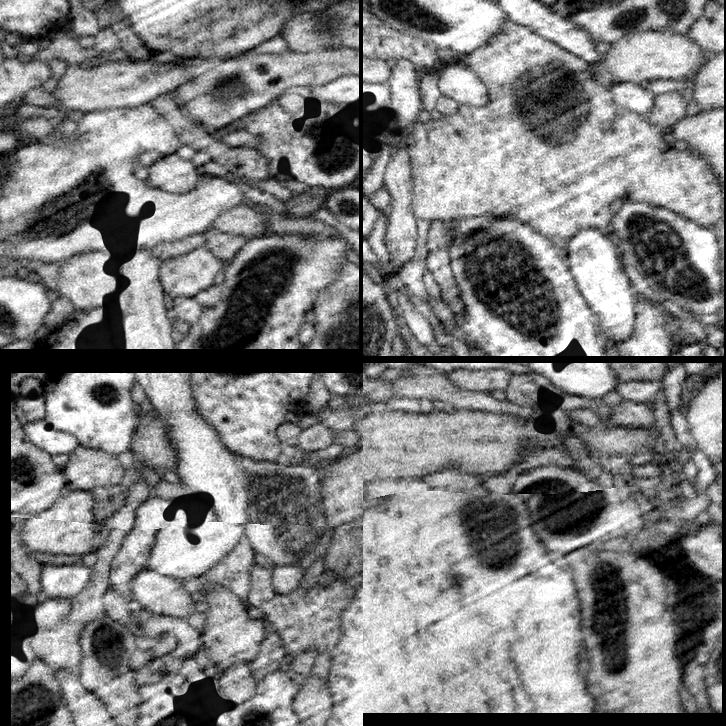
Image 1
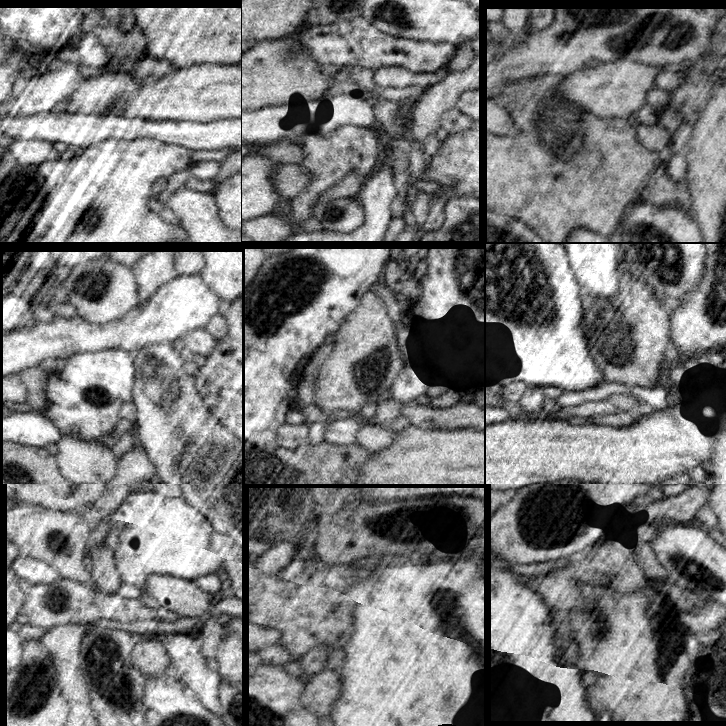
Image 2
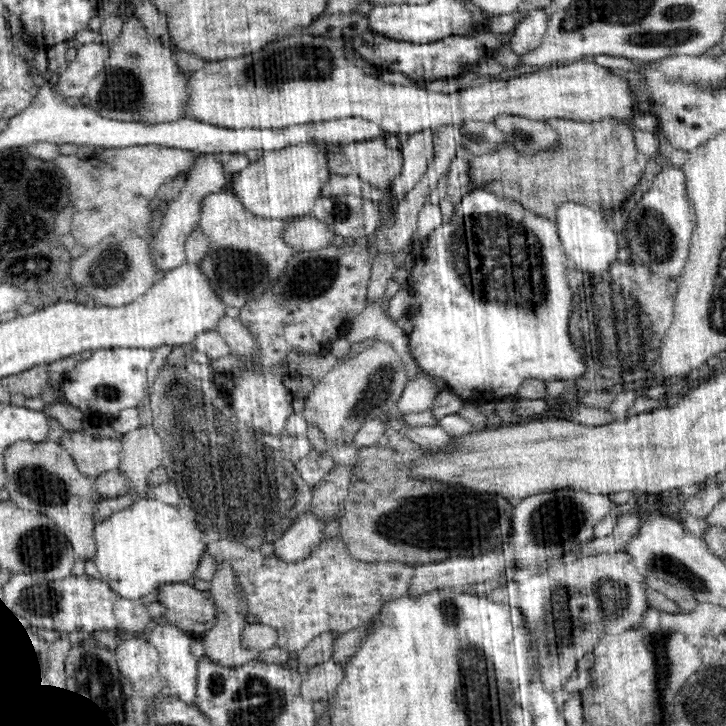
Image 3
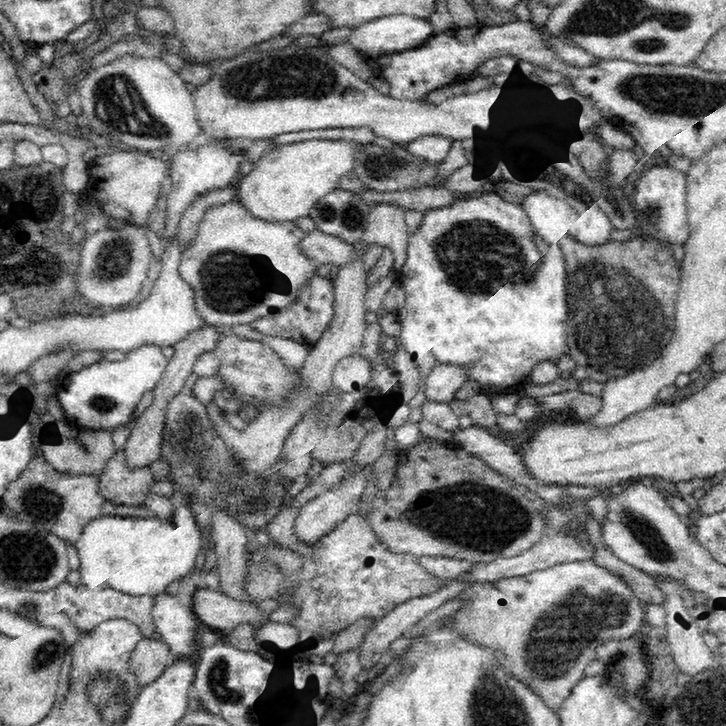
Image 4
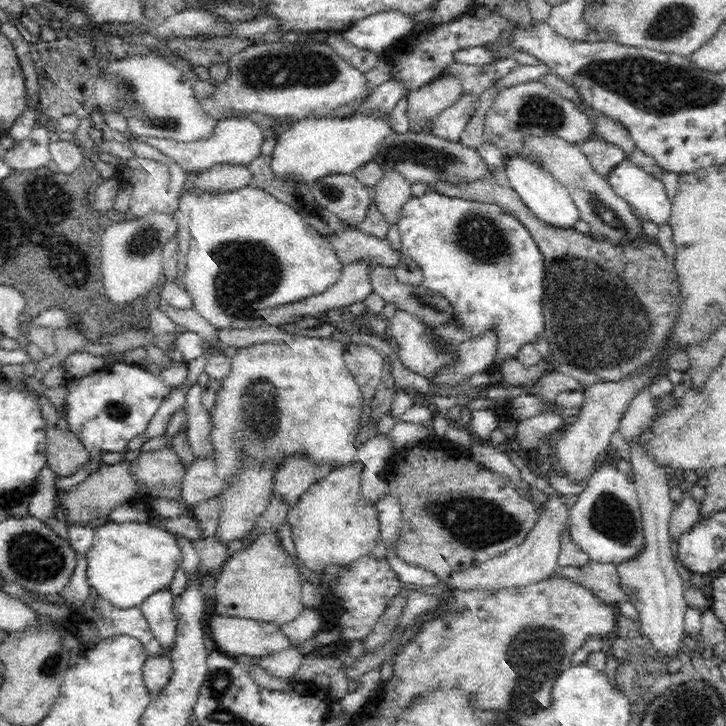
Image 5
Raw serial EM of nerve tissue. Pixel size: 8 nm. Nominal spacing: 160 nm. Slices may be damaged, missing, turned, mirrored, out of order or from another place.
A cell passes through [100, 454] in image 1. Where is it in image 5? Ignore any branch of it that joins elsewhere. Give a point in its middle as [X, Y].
[65, 453]

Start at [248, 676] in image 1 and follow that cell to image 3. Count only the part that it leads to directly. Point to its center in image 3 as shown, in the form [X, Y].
[223, 643]

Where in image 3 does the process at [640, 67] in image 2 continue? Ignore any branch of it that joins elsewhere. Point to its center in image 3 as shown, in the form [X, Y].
[300, 79]

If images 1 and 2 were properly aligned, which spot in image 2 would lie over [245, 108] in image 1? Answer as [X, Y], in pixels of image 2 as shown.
[246, 118]

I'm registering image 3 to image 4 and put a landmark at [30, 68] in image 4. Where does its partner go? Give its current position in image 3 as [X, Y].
[39, 62]

